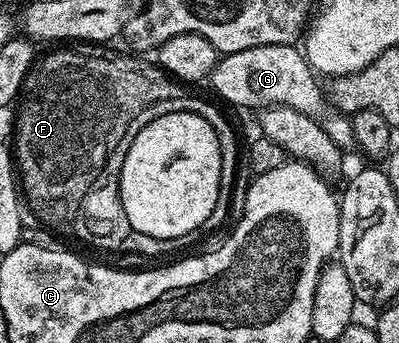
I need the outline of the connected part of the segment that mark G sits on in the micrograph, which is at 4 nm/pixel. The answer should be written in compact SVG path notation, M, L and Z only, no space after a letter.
M286 43L255 46L224 54L209 78L216 93L227 102L255 110L275 106L297 109L315 120L342 151L352 150L356 146L352 120L348 114L334 109L330 104L323 105L325 91L318 82L320 80L306 61L304 52L298 46Z

